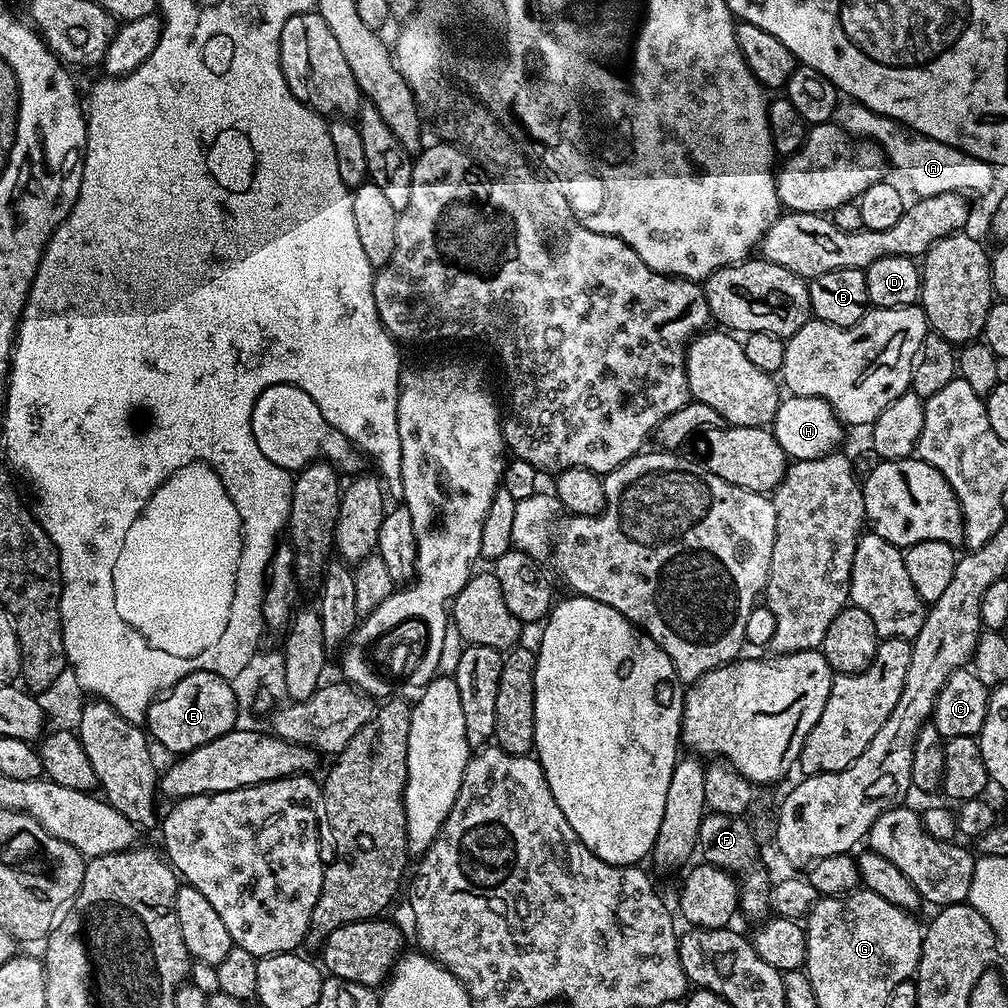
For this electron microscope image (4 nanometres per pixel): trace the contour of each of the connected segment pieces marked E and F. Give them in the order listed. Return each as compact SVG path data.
M195 672L182 678L173 688L163 693L162 698L152 701L146 717L146 732L153 741L156 740L168 752L183 754L193 752L198 746L206 746L206 742L214 742L214 738L222 738L222 734L233 731L236 724L236 692L225 677L213 672Z
M709 811L704 817L702 826L698 830L698 852L703 863L712 864L738 877L740 890L739 911L744 912L752 922L760 922L769 915L772 903L772 889L768 872L760 865L760 852L756 849L756 838L752 828L747 824L744 816L731 816L721 812Z

